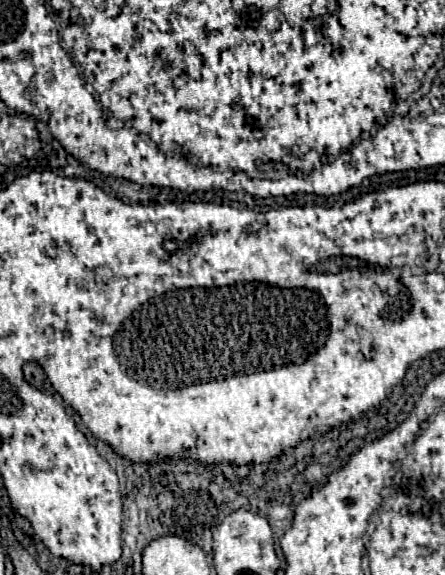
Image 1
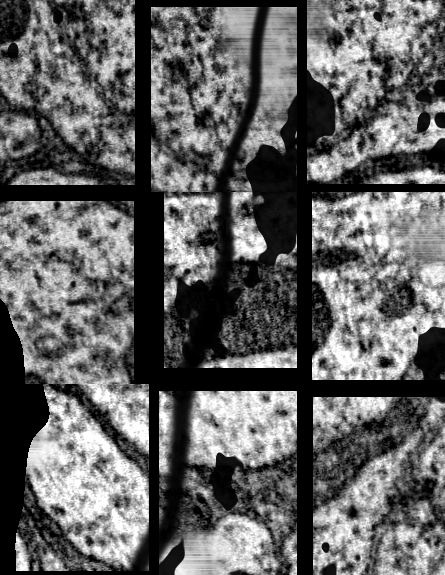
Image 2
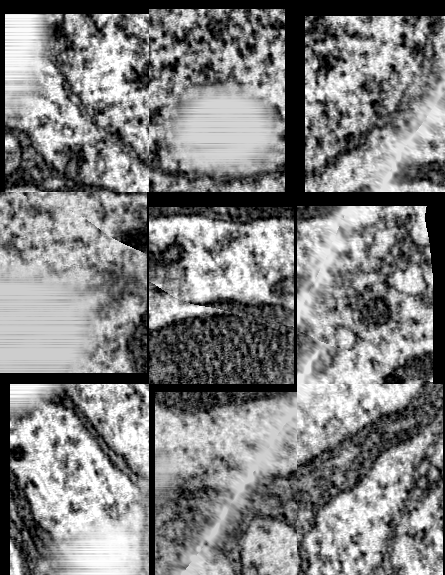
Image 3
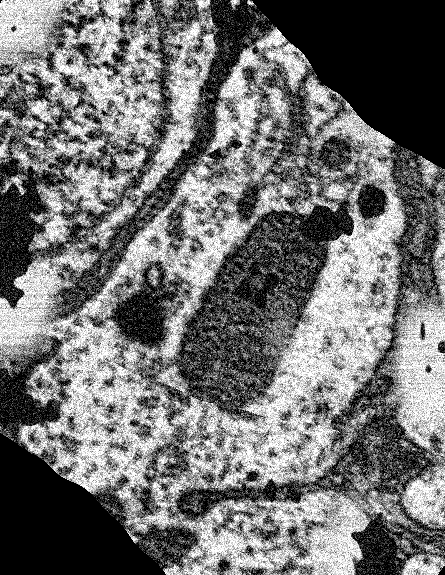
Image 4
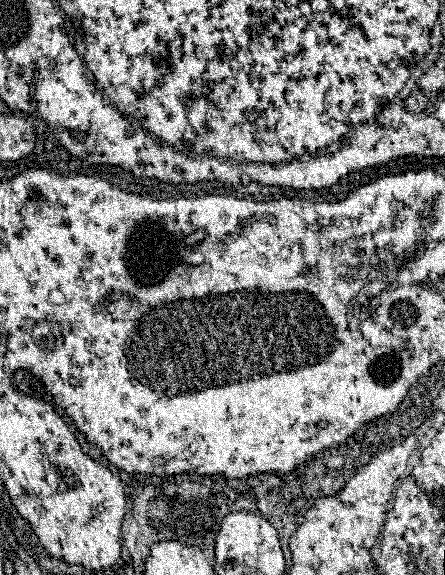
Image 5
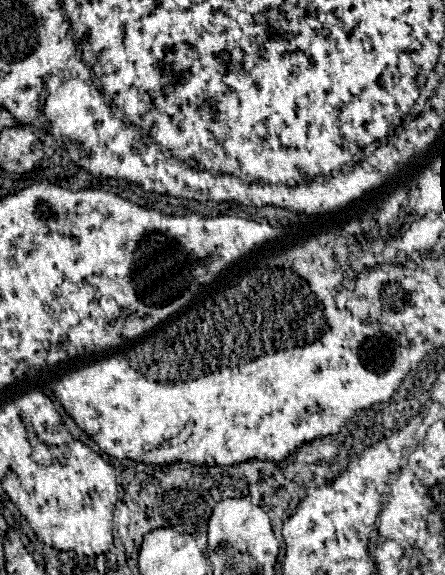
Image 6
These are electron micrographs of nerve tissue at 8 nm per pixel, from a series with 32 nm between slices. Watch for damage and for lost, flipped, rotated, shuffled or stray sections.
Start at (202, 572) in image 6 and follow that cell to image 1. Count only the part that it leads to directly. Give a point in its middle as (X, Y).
(172, 565)

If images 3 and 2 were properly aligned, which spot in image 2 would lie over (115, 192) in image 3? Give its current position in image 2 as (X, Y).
(173, 192)

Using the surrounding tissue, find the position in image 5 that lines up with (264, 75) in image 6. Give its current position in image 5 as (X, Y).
(256, 62)

